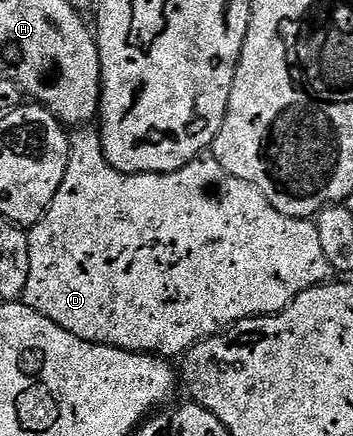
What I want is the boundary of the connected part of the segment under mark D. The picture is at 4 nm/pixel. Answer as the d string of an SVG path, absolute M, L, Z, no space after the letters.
M90 124L77 127L70 134L68 172L64 174L64 180L52 204L46 209L46 215L37 224L29 227L28 237L30 268L24 295L27 306L40 312L40 316L48 316L48 320L60 324L64 332L80 336L80 340L131 350L137 354L157 354L159 358L167 360L185 355L197 342L221 334L246 318L264 318L282 313L288 308L288 304L292 304L292 300L296 300L296 296L300 296L300 292L323 285L332 274L328 260L324 256L324 247L320 244L320 232L313 221L276 212L276 208L268 204L260 188L252 188L252 184L224 172L224 168L220 168L220 164L213 156L193 158L184 168L167 174L125 174L108 164L108 160L102 154L102 135Z

